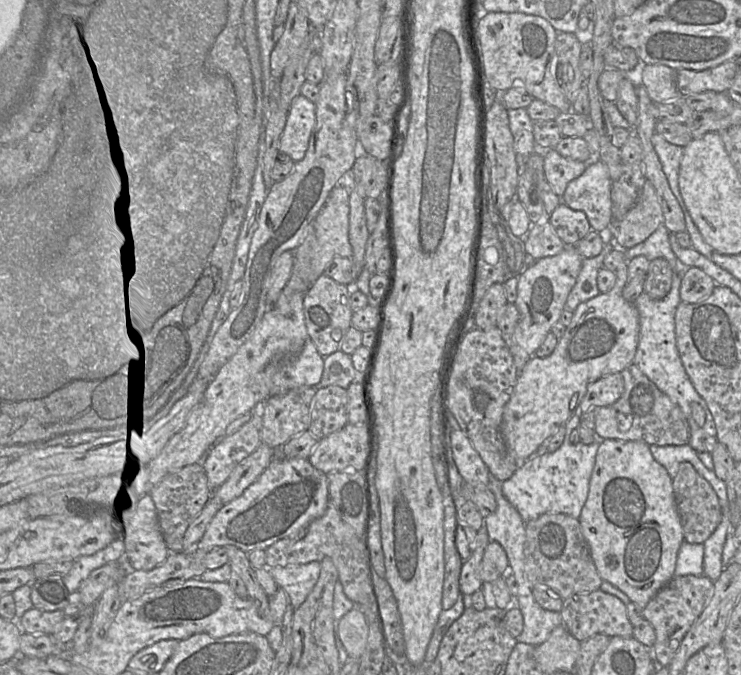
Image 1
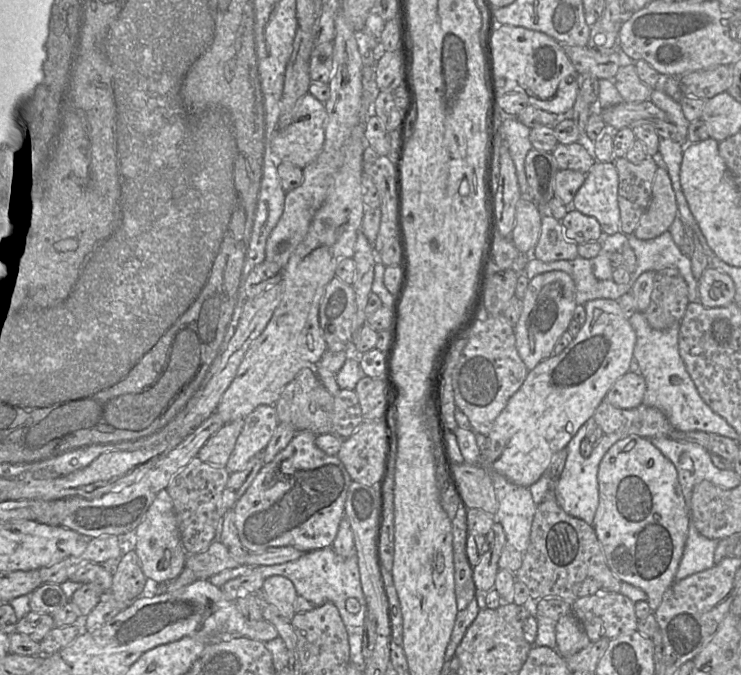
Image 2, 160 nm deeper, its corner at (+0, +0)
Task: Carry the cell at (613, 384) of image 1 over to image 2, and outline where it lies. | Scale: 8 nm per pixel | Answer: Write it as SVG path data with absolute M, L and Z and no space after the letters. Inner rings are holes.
M628 371L607 392L604 401L621 409L632 409L642 404L646 381L640 373Z

